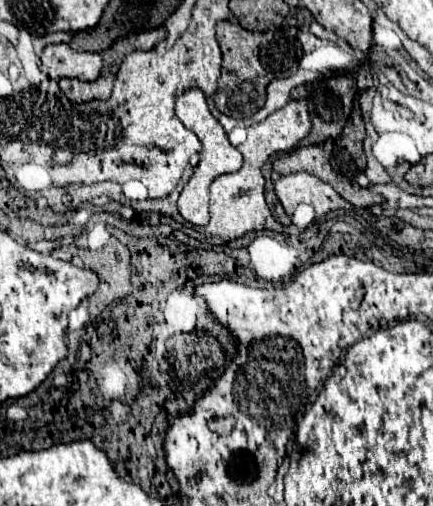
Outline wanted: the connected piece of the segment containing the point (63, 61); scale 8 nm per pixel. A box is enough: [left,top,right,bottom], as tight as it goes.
[40,43,102,80]

